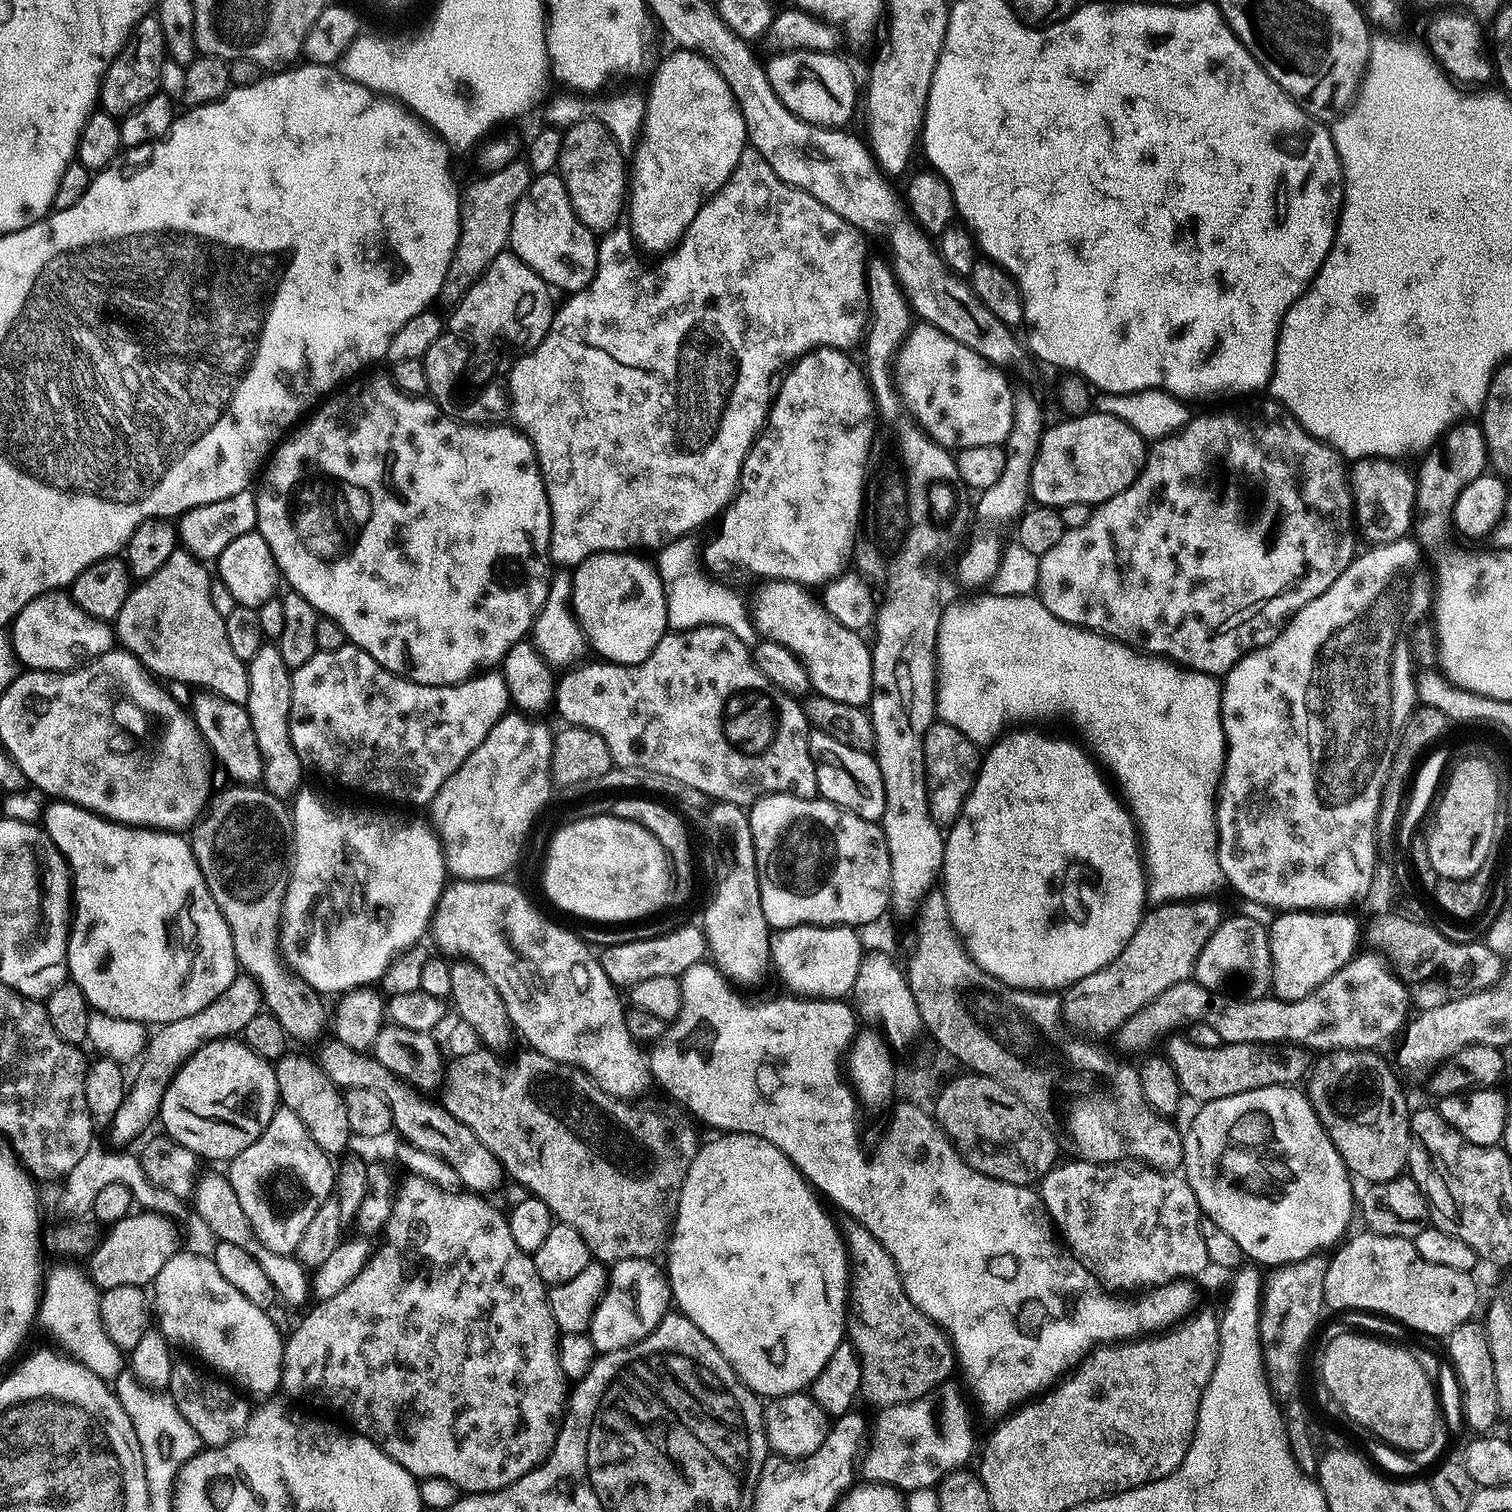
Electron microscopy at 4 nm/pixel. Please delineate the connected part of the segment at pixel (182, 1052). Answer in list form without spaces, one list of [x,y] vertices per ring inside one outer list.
[[[237,974],[234,982],[230,982],[230,986],[226,986],[226,990],[222,990],[222,994],[218,994],[210,1006],[198,1010],[198,1014],[190,1014],[190,1018],[178,1018],[178,1022],[159,1025],[149,1035],[148,1045],[135,1065],[136,1077],[133,1080],[131,1077],[123,1102],[112,1119],[111,1129],[127,1130],[132,1136],[144,1131],[159,1115],[162,1098],[176,1076],[176,1071],[211,1040],[232,1038],[243,1033],[246,1022],[250,1022],[250,1018],[261,1011],[262,997],[255,979],[247,974]]]

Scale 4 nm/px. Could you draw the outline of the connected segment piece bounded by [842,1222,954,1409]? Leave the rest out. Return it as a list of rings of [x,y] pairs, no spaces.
[[[848,1222],[845,1228],[843,1225],[842,1239],[848,1249],[848,1263],[850,1265],[850,1299],[846,1304],[846,1336],[852,1348],[856,1351],[856,1357],[860,1359],[860,1391],[863,1399],[866,1398],[870,1403],[876,1404],[877,1409],[882,1409],[889,1408],[895,1404],[914,1402],[918,1398],[922,1398],[926,1393],[936,1391],[941,1384],[951,1377],[948,1375],[954,1372],[954,1353],[952,1345],[948,1342],[948,1337],[944,1335],[944,1331],[934,1321],[926,1318],[926,1314],[922,1314],[922,1310],[918,1310],[918,1306],[914,1306],[914,1302],[910,1302],[910,1298],[902,1286],[902,1278],[900,1277],[900,1271],[896,1268],[894,1258],[890,1258],[890,1254],[880,1245],[880,1240],[877,1236],[870,1234],[870,1230],[866,1230],[861,1224]]]

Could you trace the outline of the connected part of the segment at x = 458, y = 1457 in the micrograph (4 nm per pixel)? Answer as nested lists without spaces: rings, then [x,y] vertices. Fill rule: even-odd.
[[[408,1174],[405,1177],[395,1189],[392,1213],[382,1228],[384,1241],[380,1249],[369,1255],[364,1269],[356,1275],[354,1282],[350,1282],[350,1286],[338,1290],[334,1298],[319,1301],[315,1305],[317,1308],[309,1307],[303,1313],[304,1321],[292,1333],[287,1333],[280,1382],[283,1391],[288,1391],[294,1399],[305,1400],[316,1408],[345,1416],[359,1435],[374,1441],[414,1478],[446,1478],[446,1482],[454,1482],[454,1486],[458,1486],[464,1494],[497,1492],[548,1459],[566,1411],[570,1384],[565,1380],[560,1365],[561,1333],[548,1305],[548,1288],[538,1274],[535,1259],[523,1252],[510,1235],[507,1215],[503,1211],[500,1213],[494,1205],[487,1204],[483,1195],[440,1188],[422,1176]]]

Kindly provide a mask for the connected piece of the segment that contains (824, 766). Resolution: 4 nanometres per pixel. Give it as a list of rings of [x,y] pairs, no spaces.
[[[813,731],[808,738],[812,761],[816,764],[816,791],[825,800],[858,814],[858,818],[883,821],[886,810],[886,790],[882,770],[872,752],[854,750],[824,732]]]

